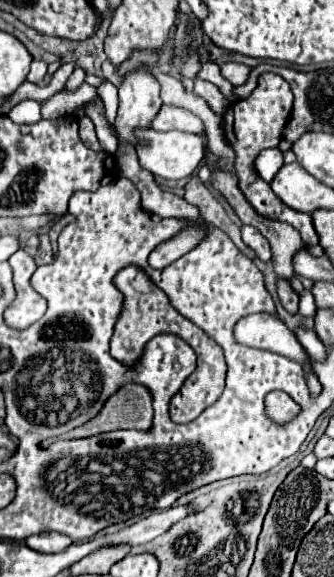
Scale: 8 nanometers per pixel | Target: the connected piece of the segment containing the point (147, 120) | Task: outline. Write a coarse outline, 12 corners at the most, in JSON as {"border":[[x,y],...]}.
{"border":[[146,68],[118,87],[118,142],[138,148],[134,130],[150,128],[162,106]]}

